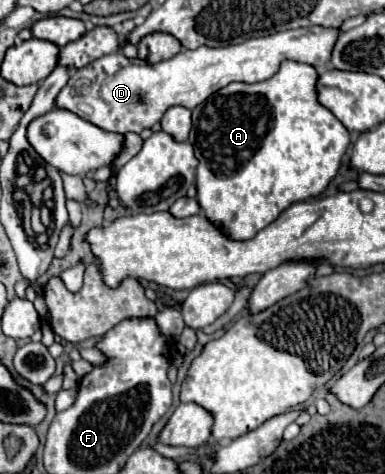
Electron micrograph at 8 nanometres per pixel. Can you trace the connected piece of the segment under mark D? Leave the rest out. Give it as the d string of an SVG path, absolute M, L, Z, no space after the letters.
M304 27L266 37L252 37L240 45L218 49L182 49L172 59L160 61L156 65L140 59L126 59L118 51L104 55L82 69L76 69L66 87L56 97L56 107L72 111L104 131L140 133L142 129L158 123L168 107L182 105L194 109L228 83L260 83L270 79L280 69L282 59L308 63L318 69L330 63L332 47L336 45L338 35L340 29L336 27Z

